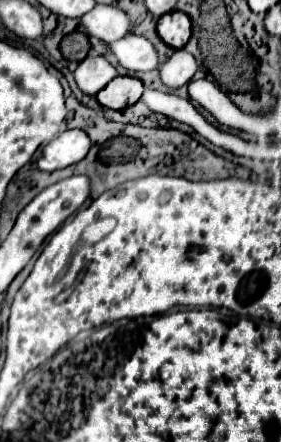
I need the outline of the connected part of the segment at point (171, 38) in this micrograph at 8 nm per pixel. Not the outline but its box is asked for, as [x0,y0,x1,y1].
[157,10,191,48]

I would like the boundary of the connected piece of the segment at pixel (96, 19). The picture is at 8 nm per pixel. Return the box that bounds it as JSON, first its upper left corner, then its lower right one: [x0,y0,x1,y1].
[81,4,131,44]

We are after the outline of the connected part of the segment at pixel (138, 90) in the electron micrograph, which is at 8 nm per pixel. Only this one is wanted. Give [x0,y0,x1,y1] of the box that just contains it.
[97,76,143,110]

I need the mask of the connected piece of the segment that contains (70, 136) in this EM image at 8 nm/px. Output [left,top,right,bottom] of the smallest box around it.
[39,130,91,172]

